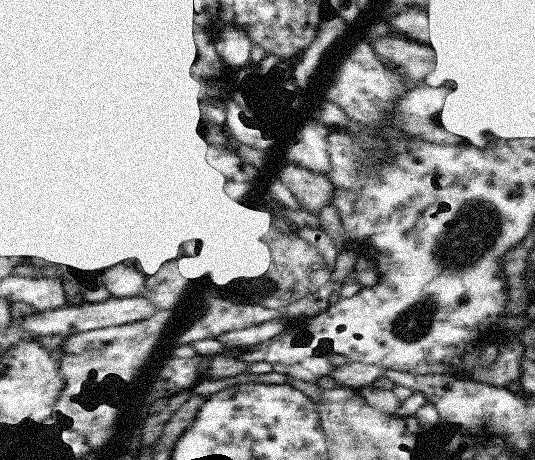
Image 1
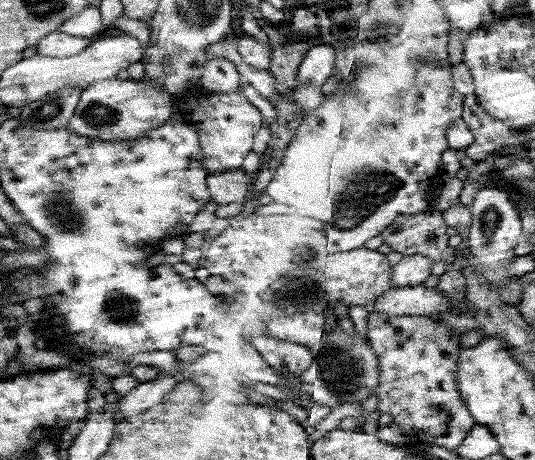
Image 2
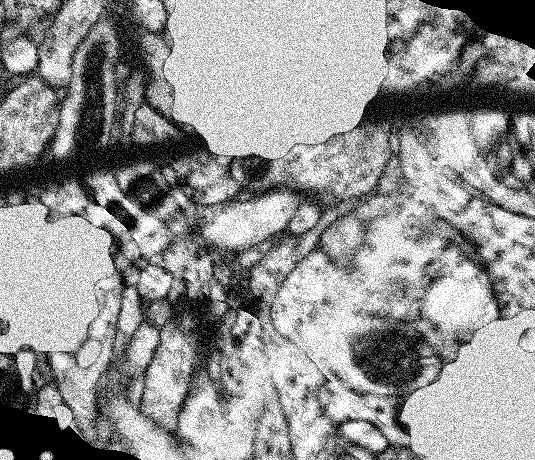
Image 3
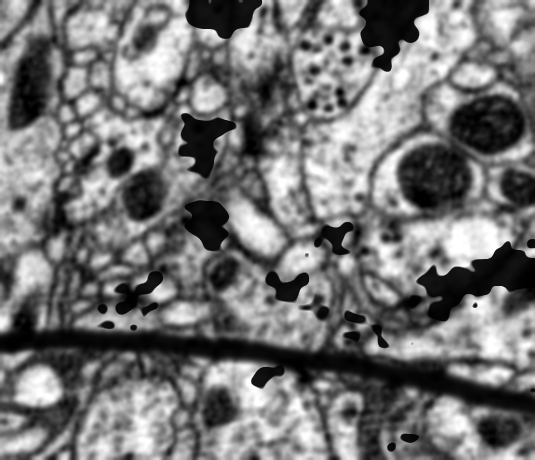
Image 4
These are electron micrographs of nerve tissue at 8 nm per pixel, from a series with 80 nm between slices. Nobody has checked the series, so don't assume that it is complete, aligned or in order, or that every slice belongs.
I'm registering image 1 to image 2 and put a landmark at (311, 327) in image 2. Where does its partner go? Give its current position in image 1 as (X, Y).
(211, 315)

